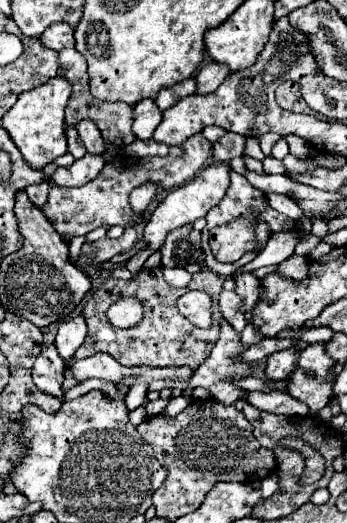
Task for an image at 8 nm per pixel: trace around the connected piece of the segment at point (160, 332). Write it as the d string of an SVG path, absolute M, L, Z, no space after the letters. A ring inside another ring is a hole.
M160 268L144 270L142 274L138 274L132 280L108 278L100 288L96 288L92 292L92 296L88 298L88 302L84 306L84 312L82 312L84 318L86 318L86 324L88 324L88 338L84 340L84 358L92 356L96 352L108 352L122 366L160 366L160 368L190 366L192 370L196 370L208 358L214 344L218 342L220 322L224 320L224 316L218 308L222 284L224 284L224 278L214 274L208 268L194 274L186 288L170 286L162 278ZM190 290L204 290L212 296L212 328L208 328L208 330L194 328L194 324L178 312L176 300ZM120 298L138 298L144 306L144 318L132 328L116 328L108 322L106 312Z

